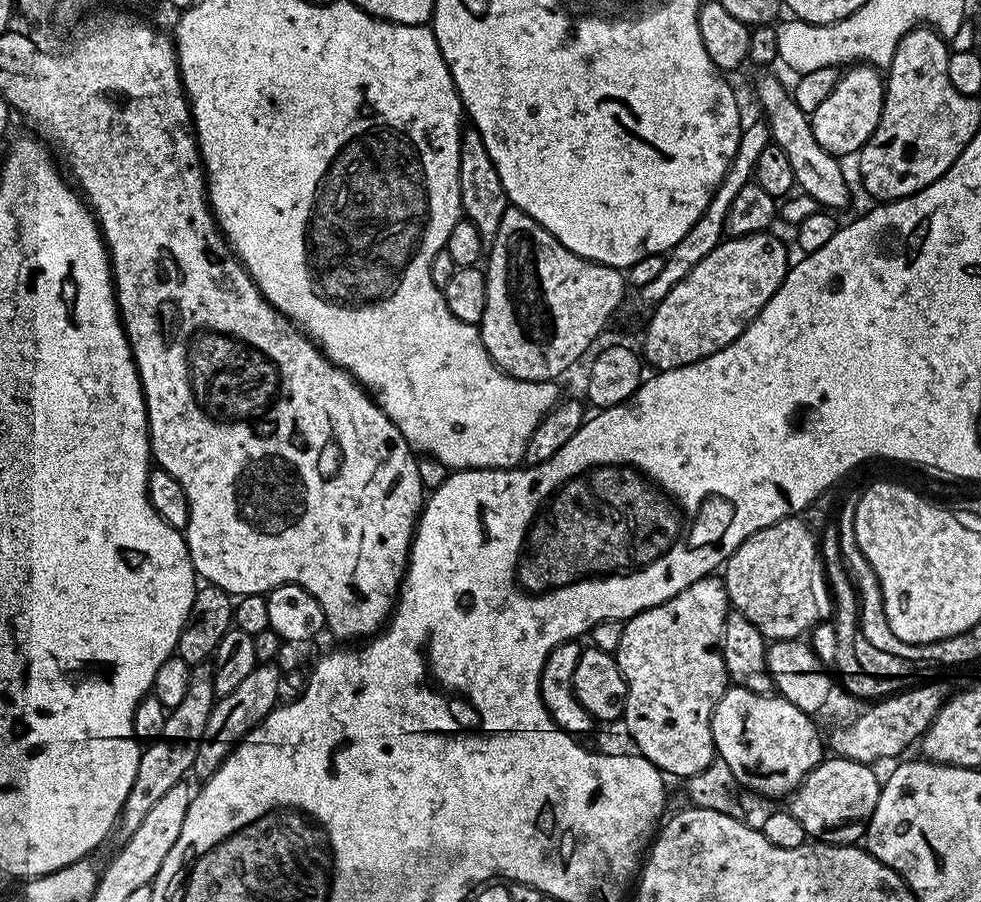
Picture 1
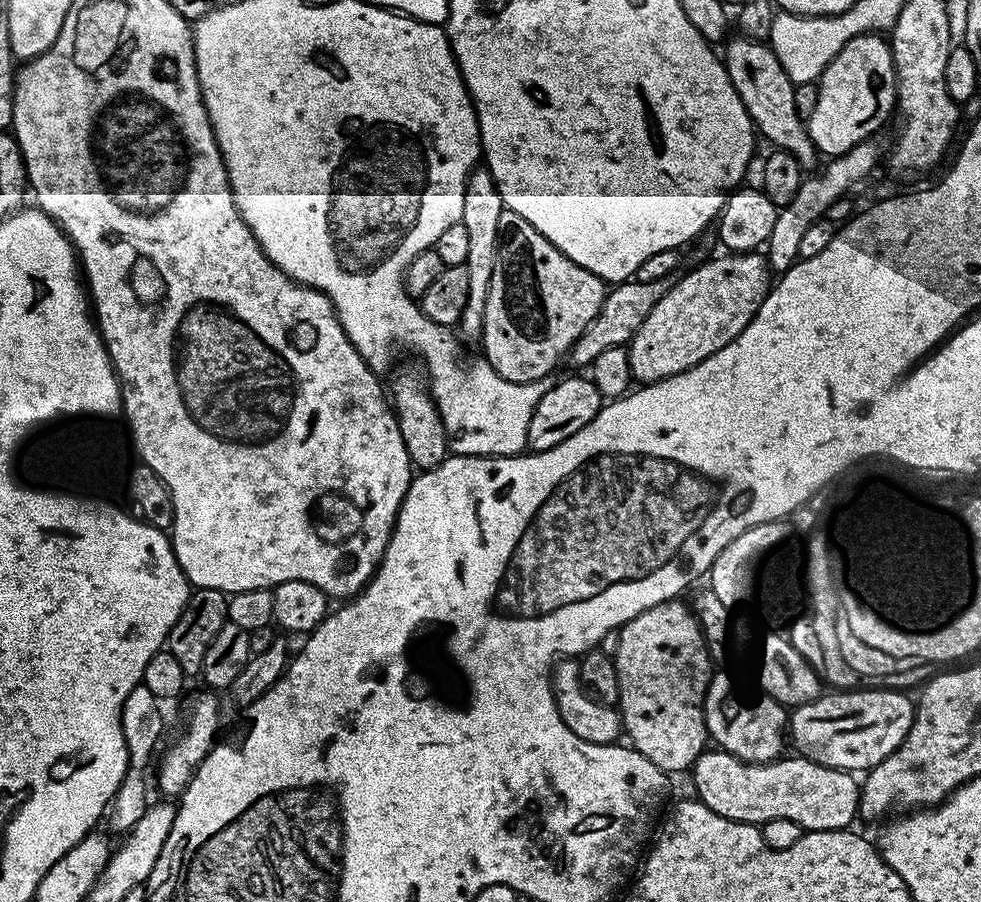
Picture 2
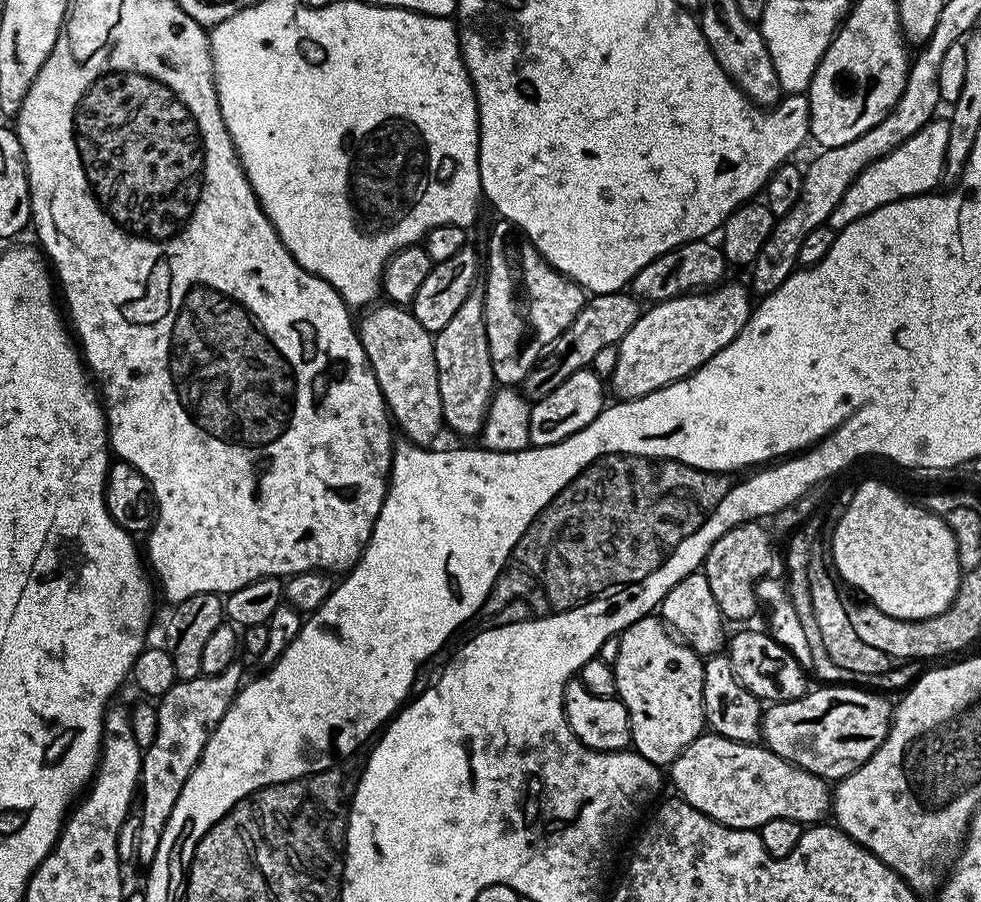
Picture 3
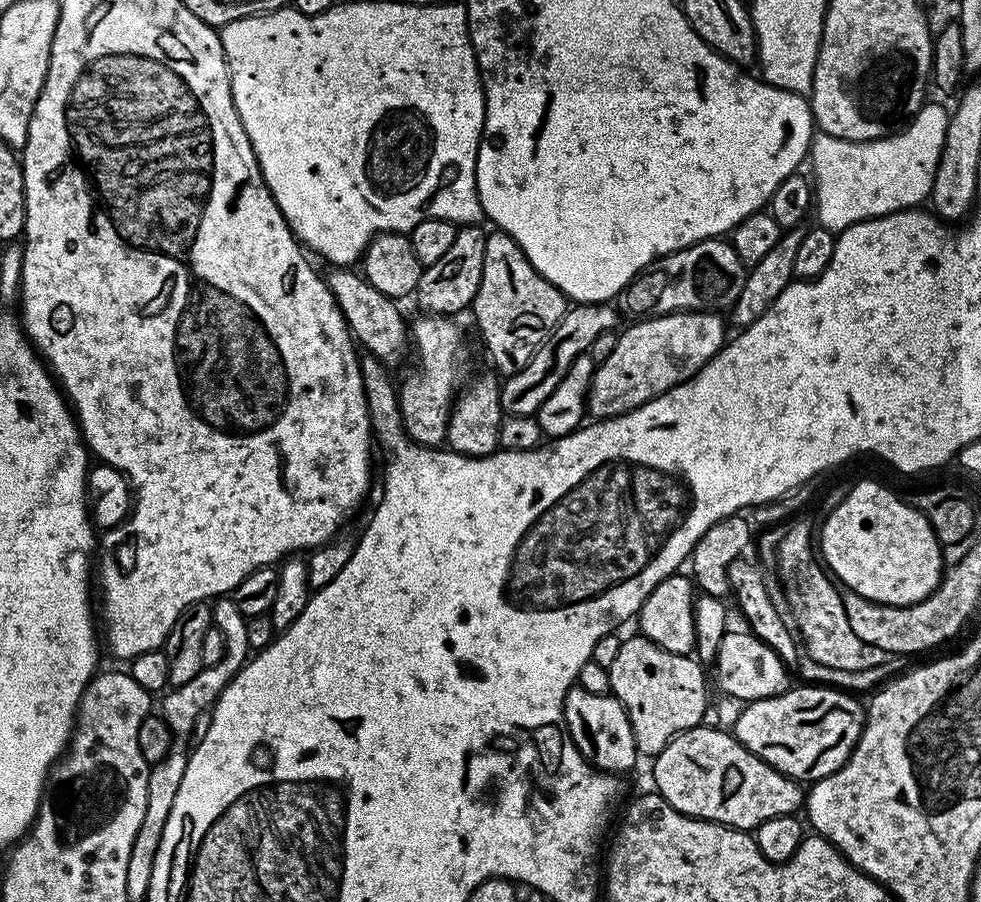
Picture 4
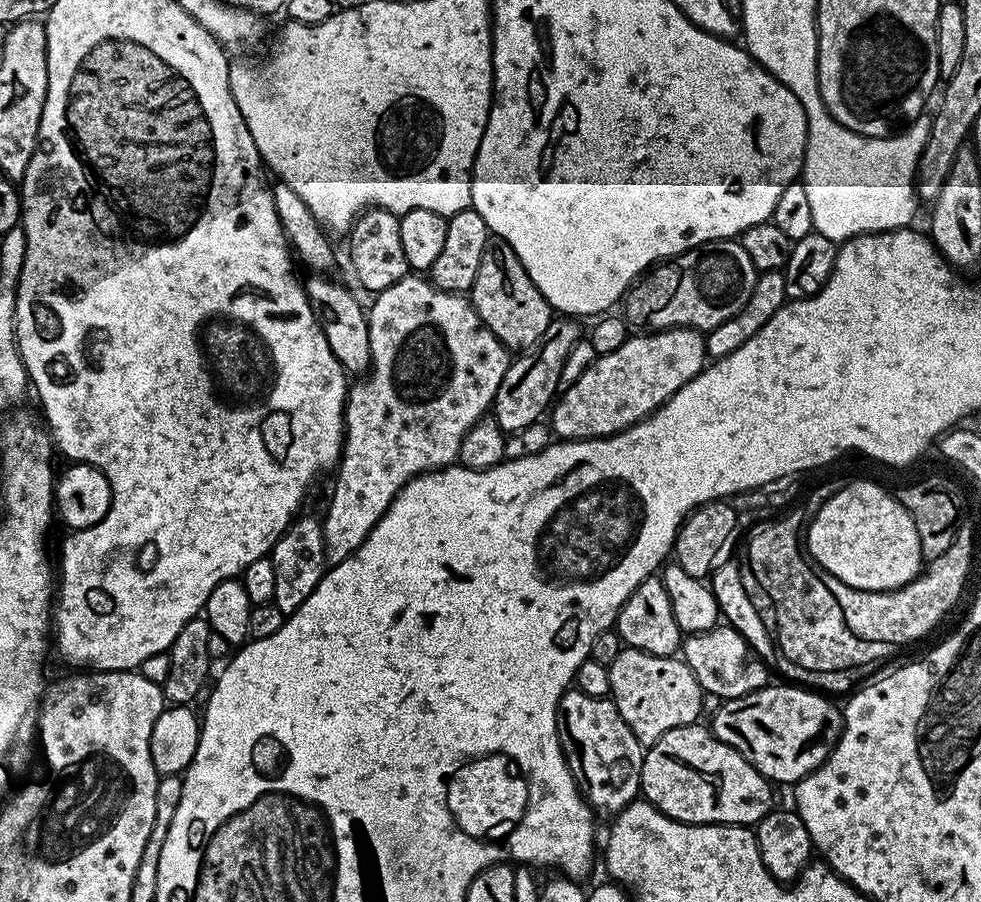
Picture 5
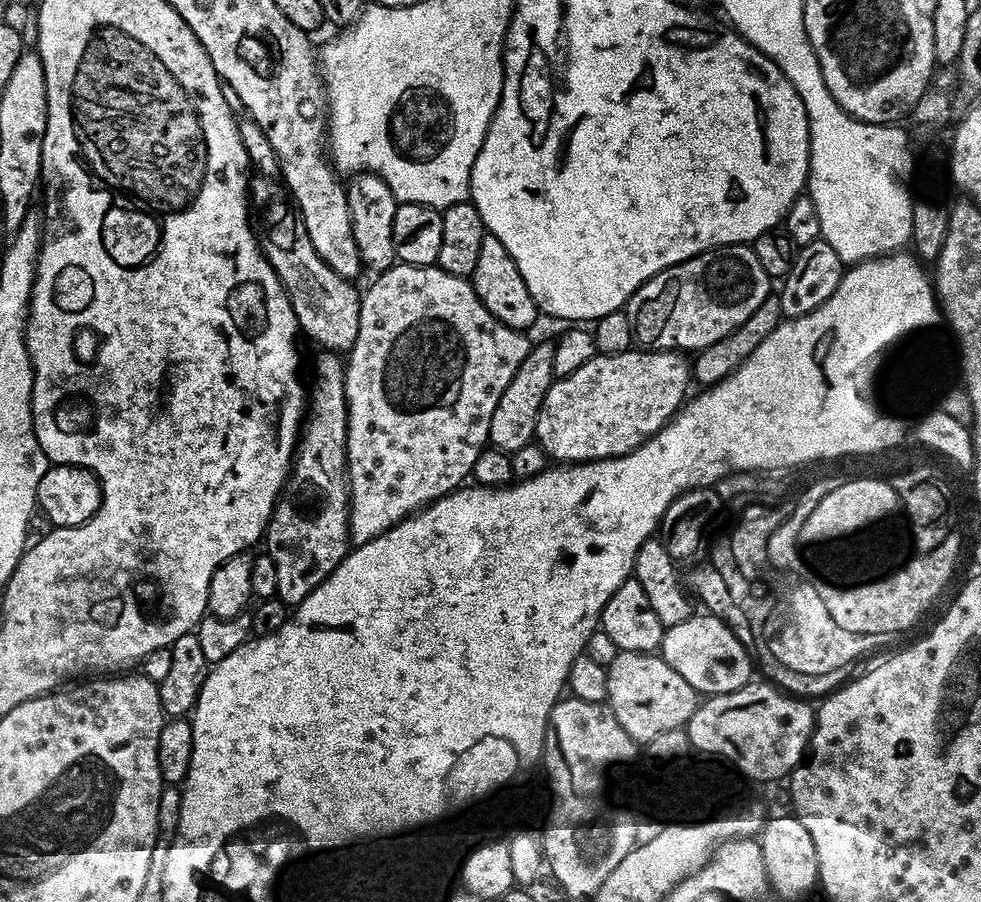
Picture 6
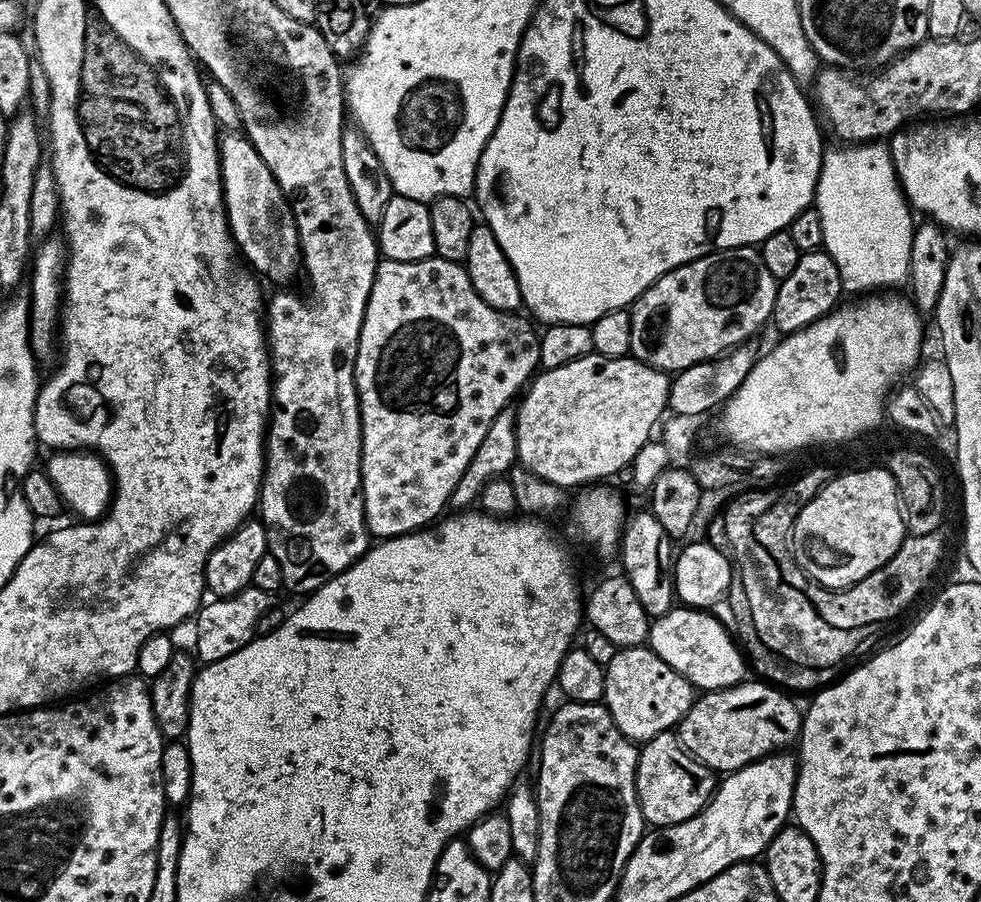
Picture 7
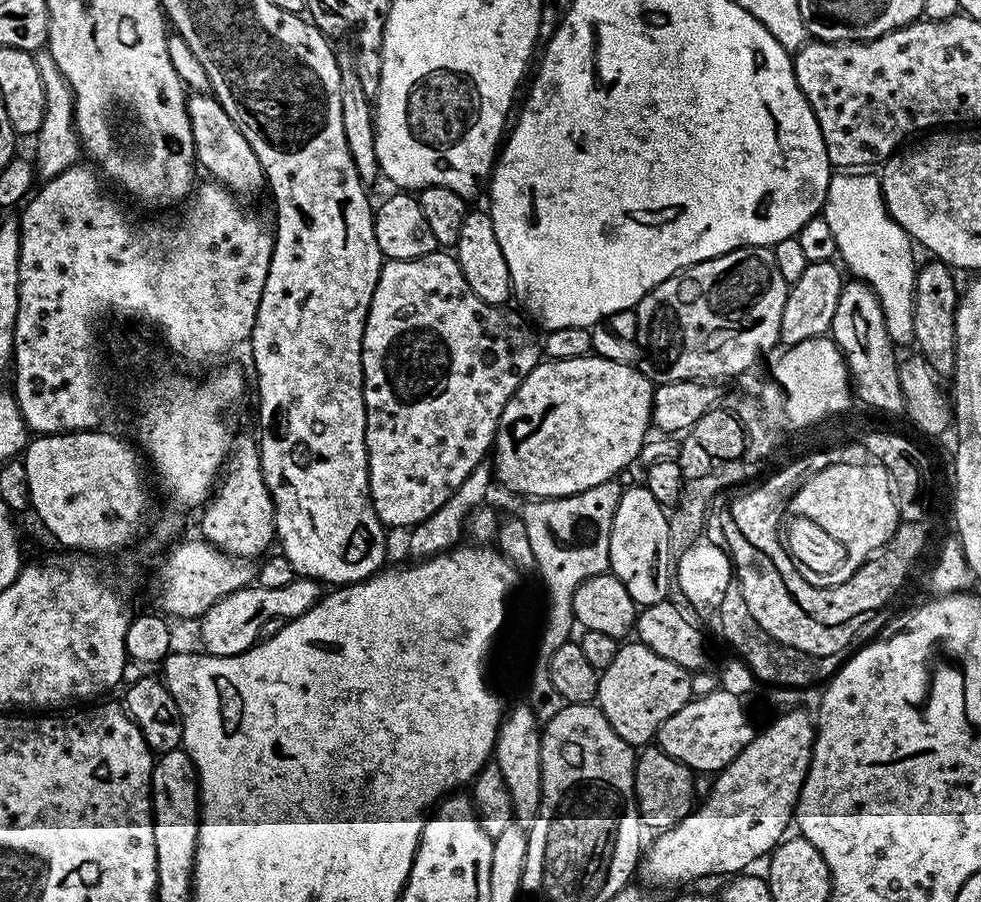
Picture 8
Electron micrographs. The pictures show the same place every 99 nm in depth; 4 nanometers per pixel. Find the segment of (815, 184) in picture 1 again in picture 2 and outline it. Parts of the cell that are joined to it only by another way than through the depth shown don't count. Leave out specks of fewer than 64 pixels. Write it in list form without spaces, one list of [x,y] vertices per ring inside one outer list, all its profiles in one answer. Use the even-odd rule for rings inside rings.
[[[741,36],[734,38],[727,41],[729,44],[725,52],[722,52],[722,59],[731,84],[751,116],[753,127],[779,151],[793,153],[801,168],[813,169],[818,162],[818,153],[803,117],[797,114],[796,85],[782,70],[781,62],[767,43]]]

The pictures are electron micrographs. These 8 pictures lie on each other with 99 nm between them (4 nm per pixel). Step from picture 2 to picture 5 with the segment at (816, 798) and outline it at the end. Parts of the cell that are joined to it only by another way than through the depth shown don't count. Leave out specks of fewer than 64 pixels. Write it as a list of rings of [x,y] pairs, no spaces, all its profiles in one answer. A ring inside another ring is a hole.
[[[703,723],[687,724],[667,731],[645,751],[640,775],[641,795],[668,817],[687,824],[742,824],[755,826],[767,812],[773,811],[770,781],[738,752],[720,741],[711,727]]]

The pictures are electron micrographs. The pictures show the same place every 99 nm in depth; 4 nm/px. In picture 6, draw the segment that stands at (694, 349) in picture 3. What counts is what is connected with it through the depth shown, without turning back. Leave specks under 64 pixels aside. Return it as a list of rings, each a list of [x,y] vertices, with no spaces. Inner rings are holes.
[[[629,350],[619,352],[613,356],[597,354],[593,360],[586,362],[586,366],[578,366],[578,370],[574,370],[574,374],[553,379],[552,385],[546,390],[546,398],[536,415],[535,443],[540,445],[545,457],[552,459],[553,456],[556,459],[553,461],[556,462],[587,462],[589,460],[605,460],[611,456],[625,456],[627,452],[634,451],[639,444],[649,440],[655,432],[659,432],[680,411],[686,397],[689,395],[688,384],[690,385],[689,357],[676,350]]]

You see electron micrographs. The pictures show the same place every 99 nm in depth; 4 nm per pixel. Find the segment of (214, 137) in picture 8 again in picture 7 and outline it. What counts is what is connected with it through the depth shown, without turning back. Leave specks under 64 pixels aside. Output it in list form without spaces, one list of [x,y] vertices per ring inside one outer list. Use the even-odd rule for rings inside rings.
[[[228,130],[219,137],[219,141],[220,178],[224,181],[224,210],[228,214],[228,228],[232,231],[232,239],[242,256],[244,252],[243,259],[265,281],[268,279],[280,284],[276,286],[287,285],[284,283],[294,279],[296,272],[298,276],[302,268],[300,235],[294,222],[292,205],[278,186],[270,166],[262,162],[262,154],[254,150],[247,136],[239,131]]]

